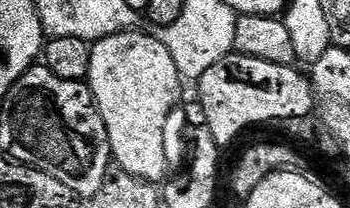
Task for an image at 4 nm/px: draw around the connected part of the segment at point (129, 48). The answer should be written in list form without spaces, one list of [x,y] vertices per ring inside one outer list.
[[[132,29],[110,35],[92,46],[89,86],[105,121],[105,129],[109,133],[111,158],[117,164],[118,170],[143,179],[147,183],[159,185],[169,175],[166,127],[171,119],[171,110],[179,99],[181,80],[177,65],[173,65],[173,57],[169,57],[169,49],[165,49],[165,45],[154,34],[146,35],[139,30]]]

